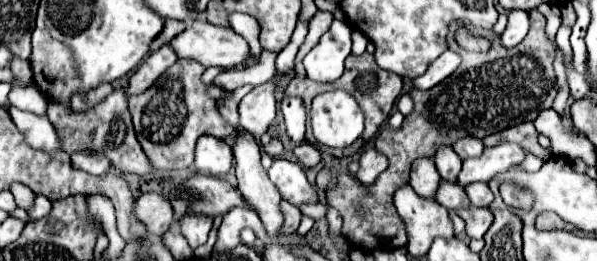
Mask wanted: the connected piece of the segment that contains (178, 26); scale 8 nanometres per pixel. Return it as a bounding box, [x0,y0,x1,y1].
[151,20,185,52]

